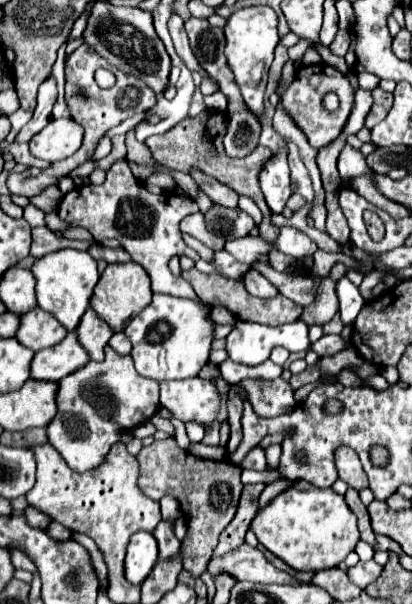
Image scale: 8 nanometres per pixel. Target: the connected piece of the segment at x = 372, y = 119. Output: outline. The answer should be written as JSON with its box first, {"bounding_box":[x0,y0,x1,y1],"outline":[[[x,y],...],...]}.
{"bounding_box":[366,88,394,130],"outline":[[[376,88],[376,90],[372,92],[372,96],[374,96],[374,104],[372,104],[372,110],[370,110],[368,116],[366,116],[366,128],[368,128],[368,130],[372,130],[372,128],[388,114],[390,102],[394,100],[394,94],[384,92],[382,88]]]}

